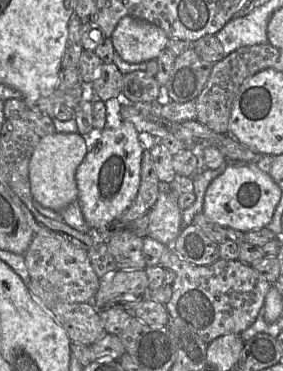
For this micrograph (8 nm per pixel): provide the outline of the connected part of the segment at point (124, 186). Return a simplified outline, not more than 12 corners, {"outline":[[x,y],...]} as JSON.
{"outline":[[134,125],[104,128],[76,171],[91,233],[134,201],[144,148]]}

